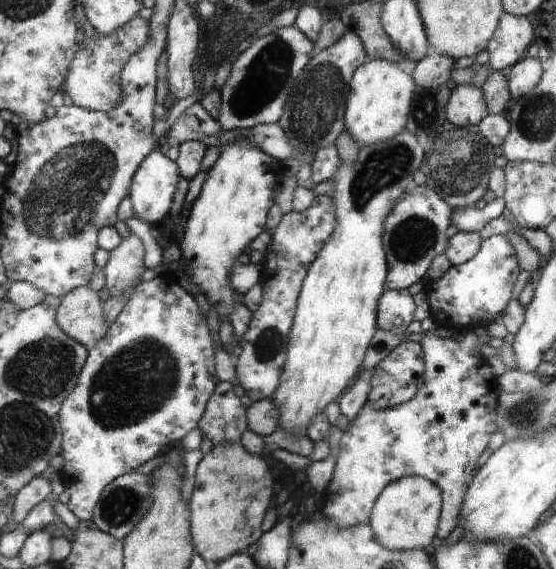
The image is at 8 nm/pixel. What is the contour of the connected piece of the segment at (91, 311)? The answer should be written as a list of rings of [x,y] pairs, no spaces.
[[[77,287],[76,290],[66,294],[61,299],[60,305],[56,310],[58,327],[61,327],[62,331],[66,332],[66,335],[84,346],[88,345],[90,341],[100,341],[104,335],[110,332],[104,309],[104,303],[98,297],[98,292],[90,287]]]

